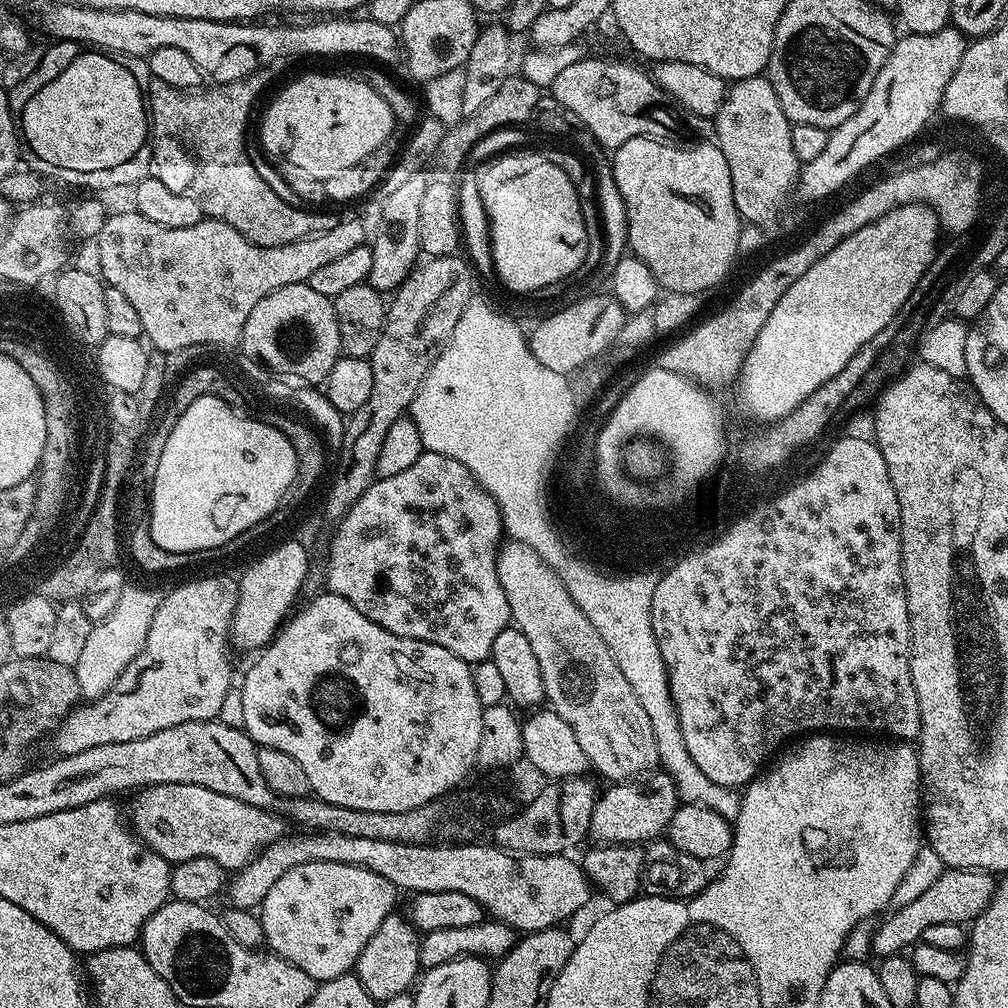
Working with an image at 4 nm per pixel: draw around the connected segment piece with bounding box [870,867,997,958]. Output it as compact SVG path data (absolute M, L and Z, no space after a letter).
M945 867L938 882L930 885L920 897L914 898L914 902L906 902L906 906L901 908L892 908L883 917L885 920L881 924L871 929L871 955L873 957L876 955L876 958L901 955L905 950L911 949L912 945L921 943L930 926L971 925L972 921L977 920L992 901L996 886L997 881L991 872L982 872L978 868Z

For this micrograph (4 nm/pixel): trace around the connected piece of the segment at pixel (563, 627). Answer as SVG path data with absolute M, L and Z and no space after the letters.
M514 539L501 545L497 552L496 569L502 588L506 591L513 623L520 632L526 634L534 654L537 655L538 664L542 667L545 699L554 712L570 723L570 728L574 730L582 750L586 753L589 765L613 783L630 782L641 777L638 775L644 772L653 773L659 767L660 755L650 718L631 689L630 682L627 682L626 676L619 669L612 651L602 641L593 623L570 598L569 591L556 572L532 547Z

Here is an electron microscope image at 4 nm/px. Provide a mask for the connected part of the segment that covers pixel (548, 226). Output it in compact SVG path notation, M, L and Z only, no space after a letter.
M504 154L485 163L476 176L491 228L493 269L512 294L527 294L542 286L576 276L584 268L588 249L580 193L571 176L545 156Z

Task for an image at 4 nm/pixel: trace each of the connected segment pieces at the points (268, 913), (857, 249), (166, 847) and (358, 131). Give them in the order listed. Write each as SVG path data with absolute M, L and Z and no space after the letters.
M306 862L302 866L294 866L294 870L286 870L286 874L282 874L282 878L278 878L278 882L274 882L274 886L270 886L270 894L266 894L264 903L258 909L258 915L262 922L267 947L286 962L298 966L298 970L306 970L306 974L310 974L310 978L323 982L339 976L347 976L355 969L362 950L366 950L366 942L370 942L370 938L374 938L374 934L378 934L378 926L382 926L382 922L386 922L386 918L393 915L395 908L392 907L396 904L396 896L398 896L398 889L390 882L386 882L386 878L382 878L382 874L374 874L374 870L366 870L362 866L350 866L342 862Z
M927 203L906 204L893 208L876 221L862 226L860 230L850 234L845 240L838 241L837 245L828 254L822 257L820 261L814 262L806 274L802 278L798 278L786 294L782 294L782 298L778 300L777 306L771 311L769 318L766 319L766 324L762 326L761 332L753 342L752 348L744 356L744 362L739 372L738 385L740 384L740 398L744 402L745 410L756 419L764 420L763 422L778 421L798 407L808 395L818 390L824 382L828 382L830 378L837 375L846 366L846 362L849 362L854 354L858 354L860 347L866 346L866 342L870 342L870 338L878 335L883 328L889 327L893 323L891 320L894 319L893 321L895 321L905 311L904 303L911 298L912 291L920 284L920 279L923 281L927 277L931 262L936 259L938 251L936 239L939 236L942 236L939 218Z
M150 784L147 788L139 789L132 798L132 816L130 812L130 827L132 831L140 837L140 841L145 846L150 850L154 850L161 858L172 864L181 864L190 858L214 858L214 862L218 862L226 870L239 870L245 868L256 856L256 853L262 851L266 845L273 844L273 842L285 835L285 821L277 816L275 812L266 808L259 808L258 806L250 806L250 802L238 802L238 798L226 798L226 794L214 794L214 790L206 790L206 786L194 786L193 784Z
M312 72L309 76L300 76L297 80L292 80L276 97L272 100L272 105L264 112L264 121L260 124L260 140L264 143L264 148L272 156L281 156L285 160L286 165L296 169L299 173L304 173L311 179L325 180L338 174L341 170L346 170L346 166L354 166L354 162L362 162L362 158L366 158L370 154L374 154L374 150L385 147L389 143L388 135L392 132L392 124L394 125L394 117L390 106L386 102L386 98L382 98L382 94L378 94L378 90L374 90L368 85L367 79L360 78L355 80L352 76L331 76L328 72Z

